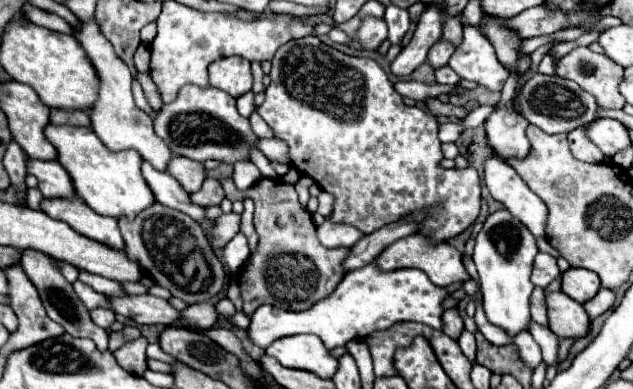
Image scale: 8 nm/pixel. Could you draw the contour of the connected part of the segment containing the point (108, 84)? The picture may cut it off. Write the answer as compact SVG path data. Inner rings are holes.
M92 17L88 21L80 21L78 27L72 27L72 37L82 45L82 49L86 51L90 63L94 65L94 69L98 73L98 83L100 83L98 97L88 113L90 121L92 121L92 131L104 141L104 145L110 151L138 149L142 159L150 161L158 171L166 171L166 165L172 159L172 153L170 153L168 145L154 133L152 119L134 105L132 89L130 89L132 73L126 67L126 63L118 59L110 41L102 35L96 19Z

